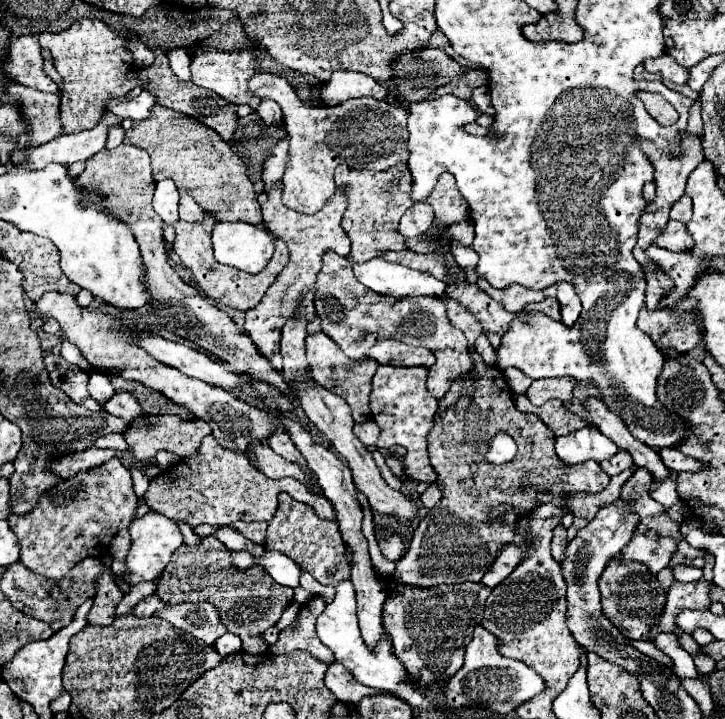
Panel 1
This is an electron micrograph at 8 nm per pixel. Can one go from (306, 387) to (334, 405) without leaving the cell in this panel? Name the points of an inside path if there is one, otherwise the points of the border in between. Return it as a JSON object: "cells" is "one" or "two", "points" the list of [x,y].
{"cells":"one","points":[[320,392]]}

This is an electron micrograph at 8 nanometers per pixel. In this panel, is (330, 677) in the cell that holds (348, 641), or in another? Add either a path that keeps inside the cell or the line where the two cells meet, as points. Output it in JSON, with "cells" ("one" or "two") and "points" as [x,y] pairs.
{"cells":"two","points":[[333,660],[343,664],[357,682],[371,688],[384,690],[385,692]]}

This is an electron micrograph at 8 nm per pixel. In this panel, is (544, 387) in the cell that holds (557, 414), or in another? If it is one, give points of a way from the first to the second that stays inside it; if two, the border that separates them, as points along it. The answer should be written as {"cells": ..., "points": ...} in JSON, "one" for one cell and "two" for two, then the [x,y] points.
{"cells":"two","points":[[526,395],[538,407],[552,399],[559,399],[564,403]]}

